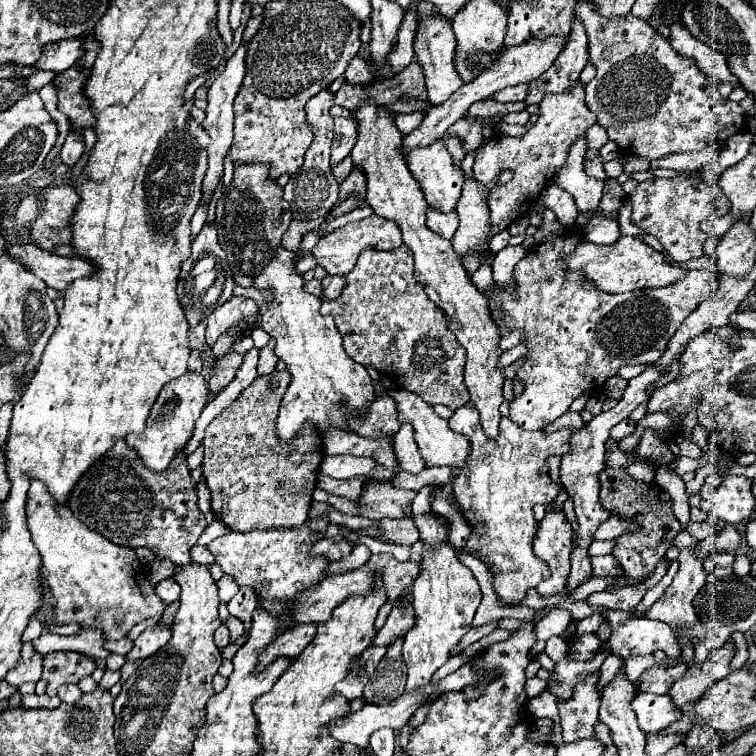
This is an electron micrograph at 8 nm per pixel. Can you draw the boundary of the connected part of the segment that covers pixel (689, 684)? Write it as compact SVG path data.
M728 640L720 648L716 648L716 652L712 652L700 668L688 670L684 674L684 678L680 678L670 688L670 696L672 696L674 704L678 708L682 708L684 704L702 696L716 680L726 678L730 674L730 662L732 662L734 654L736 654L736 646L732 640Z

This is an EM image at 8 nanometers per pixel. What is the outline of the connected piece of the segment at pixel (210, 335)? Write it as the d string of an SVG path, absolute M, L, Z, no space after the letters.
M232 296L228 302L218 306L208 318L206 318L206 342L212 346L220 334L224 334L228 328L236 326L240 320L254 322L256 316L256 302L242 296Z

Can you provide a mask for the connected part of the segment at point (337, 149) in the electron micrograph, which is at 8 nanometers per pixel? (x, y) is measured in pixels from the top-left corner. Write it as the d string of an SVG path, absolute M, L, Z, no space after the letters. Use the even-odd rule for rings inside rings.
M354 116L334 120L334 140L332 140L332 156L330 156L332 166L336 166L342 158L350 154L350 150L356 144L356 136L358 136L358 120Z

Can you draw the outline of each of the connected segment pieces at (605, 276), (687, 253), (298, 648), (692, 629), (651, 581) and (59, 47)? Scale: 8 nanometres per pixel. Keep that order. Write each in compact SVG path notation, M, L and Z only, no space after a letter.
M622 236L618 242L610 246L584 242L574 250L574 254L566 258L566 264L572 270L582 270L602 292L608 294L632 292L638 288L662 288L678 282L688 274L686 268L668 262L662 252L650 248L636 236Z
M686 176L678 178L654 178L640 182L632 196L632 222L646 234L660 240L662 248L676 262L688 262L704 256L706 234L700 230L700 222L710 216L724 216L730 212L730 200L724 196L720 186L712 186L706 180L692 180Z
M298 624L296 628L286 630L264 650L264 654L258 660L258 672L264 670L278 656L296 658L314 640L314 636L316 636L316 624Z
M690 546L690 548L682 548L682 550L680 550L678 564L680 564L678 574L674 576L672 584L666 588L664 598L660 598L660 600L646 612L646 616L648 616L648 618L654 618L654 620L662 620L662 622L670 624L672 628L682 628L684 636L694 642L694 636L696 636L696 638L704 636L704 626L702 626L700 620L696 618L696 612L694 612L694 606L692 606L694 596L698 594L698 590L700 590L700 588L704 586L704 582L706 582L704 558L700 558L700 556L696 554L696 546Z
M664 558L664 560L660 560L658 568L648 576L646 582L636 584L636 586L624 586L624 588L618 588L616 592L610 592L610 594L608 592L594 592L586 598L586 602L590 606L606 606L606 608L614 608L614 610L634 610L638 606L638 602L644 598L644 594L662 580L666 570L668 570L668 562Z
M80 36L76 40L60 40L60 42L46 44L42 58L36 62L36 68L54 70L54 72L68 70L76 60L80 60L86 54L80 48L80 40L84 40L84 36Z

